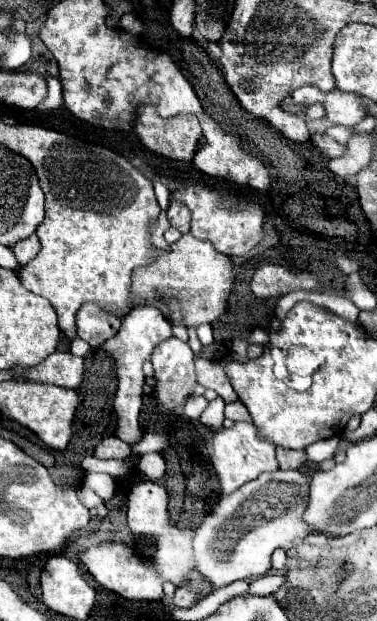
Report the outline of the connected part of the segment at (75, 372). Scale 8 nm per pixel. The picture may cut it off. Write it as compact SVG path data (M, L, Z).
M53 352L41 364L21 370L17 372L17 376L31 382L55 384L75 390L83 382L83 358L73 356L71 352Z

